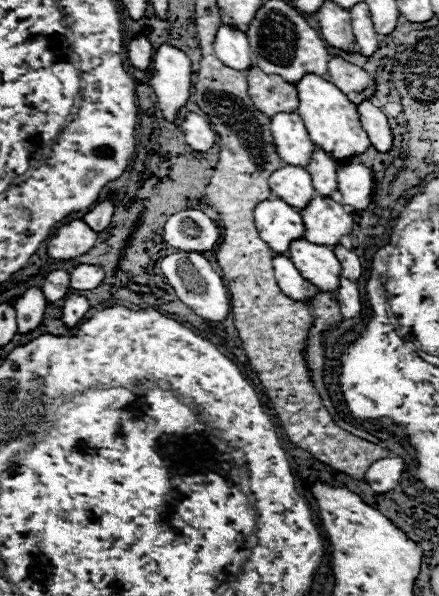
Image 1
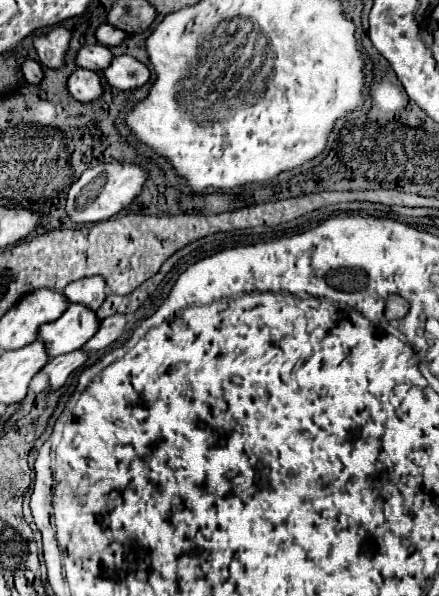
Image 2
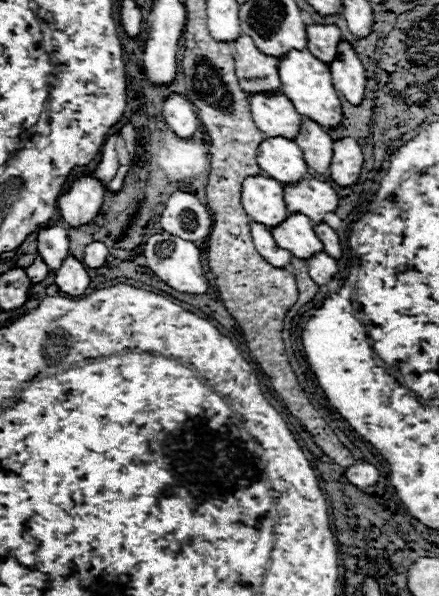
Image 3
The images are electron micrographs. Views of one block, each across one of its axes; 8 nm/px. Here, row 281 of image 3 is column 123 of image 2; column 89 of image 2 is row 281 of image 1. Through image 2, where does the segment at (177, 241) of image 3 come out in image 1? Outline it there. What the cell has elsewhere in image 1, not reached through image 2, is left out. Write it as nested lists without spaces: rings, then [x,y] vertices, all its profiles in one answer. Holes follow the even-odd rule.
[[[178,252],[162,260],[162,272],[168,282],[174,286],[178,298],[200,318],[208,322],[222,322],[230,312],[230,294],[224,286],[224,280],[212,270],[210,262],[198,252]]]

